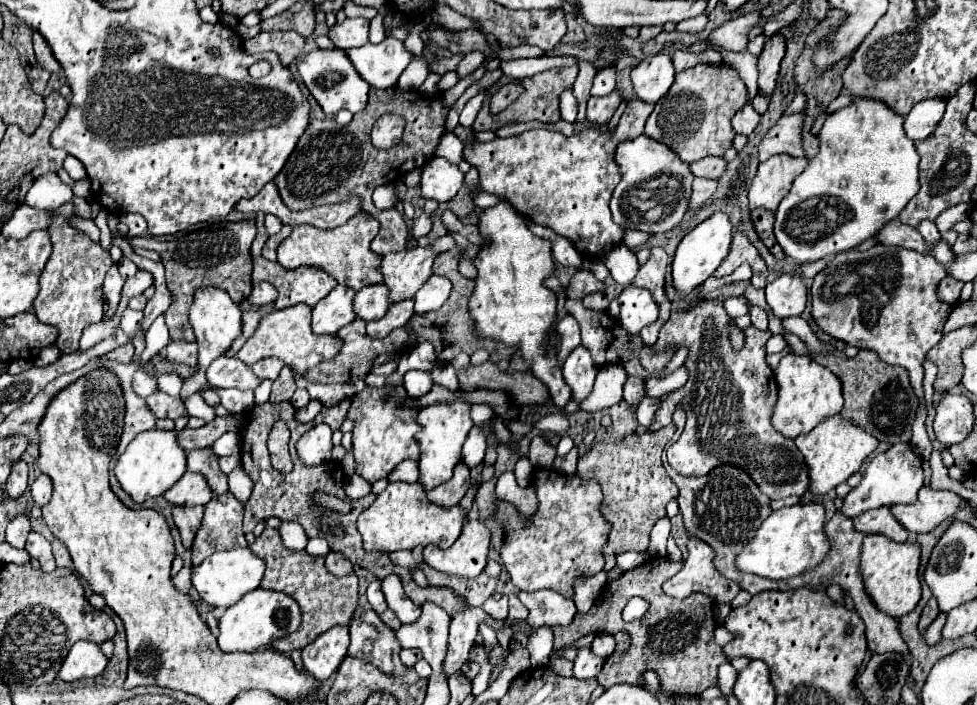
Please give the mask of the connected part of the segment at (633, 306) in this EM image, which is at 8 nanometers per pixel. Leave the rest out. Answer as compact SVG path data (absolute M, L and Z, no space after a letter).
M627 286L619 296L619 304L619 322L631 334L639 334L643 326L649 326L659 318L659 304L653 300L653 294L647 288Z

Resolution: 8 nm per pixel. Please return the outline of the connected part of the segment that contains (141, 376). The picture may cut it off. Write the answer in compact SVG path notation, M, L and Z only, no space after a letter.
M139 370L133 378L133 390L141 396L141 398L147 398L151 396L153 392L157 392L157 378L155 376L149 376L147 372Z

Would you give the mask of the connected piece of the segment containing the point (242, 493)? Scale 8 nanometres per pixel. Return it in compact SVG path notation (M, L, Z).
M241 464L227 476L227 480L229 480L229 492L231 492L237 500L241 500L241 502L245 504L247 498L249 498L249 494L251 494L253 482L249 482L249 476L241 470Z

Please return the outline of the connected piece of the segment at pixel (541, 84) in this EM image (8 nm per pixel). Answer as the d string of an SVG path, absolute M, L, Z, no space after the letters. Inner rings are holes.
M571 66L571 68L553 68L549 72L541 72L541 74L535 74L531 78L523 78L517 80L517 84L523 86L523 92L521 96L509 104L503 112L499 114L491 114L489 112L489 104L491 104L491 96L497 92L497 84L493 88L489 88L489 96L487 100L483 102L481 110L479 110L479 116L475 118L473 122L473 130L493 130L497 132L499 128L507 126L507 124L513 124L513 122L529 122L529 120L541 120L541 122L557 122L561 118L559 114L559 96L563 90L569 90L573 88L573 82L577 78L577 66Z

